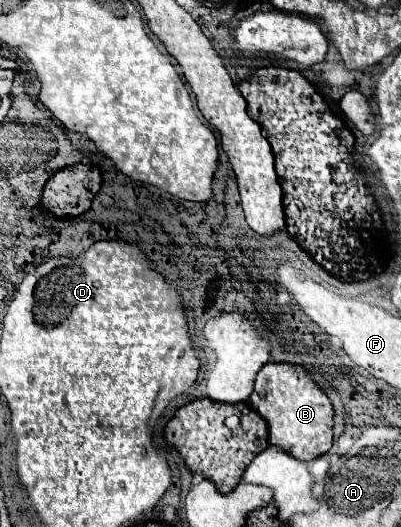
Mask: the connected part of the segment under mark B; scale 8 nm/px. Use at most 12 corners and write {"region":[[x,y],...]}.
{"region":[[265,364],[247,404],[269,444],[301,462],[333,442],[333,406],[309,374]]}

